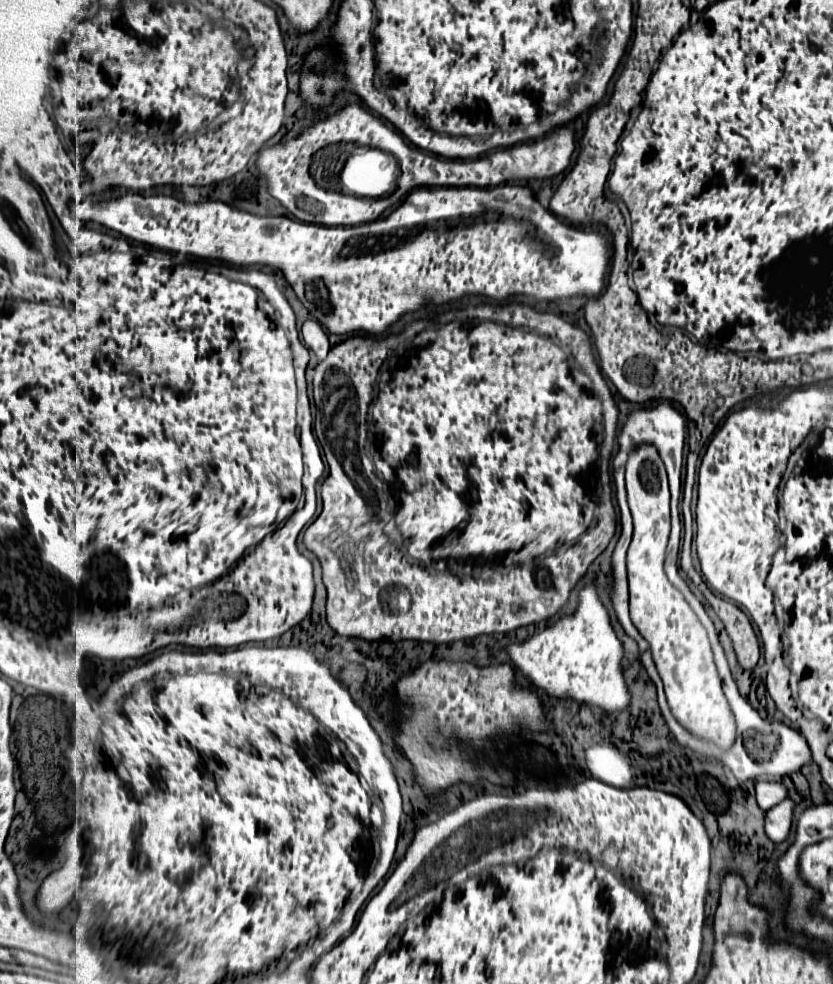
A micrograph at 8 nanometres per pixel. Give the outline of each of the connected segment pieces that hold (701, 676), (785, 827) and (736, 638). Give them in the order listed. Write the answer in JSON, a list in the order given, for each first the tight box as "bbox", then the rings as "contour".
[{"bbox":[627,446,735,750],"contour":[[[641,446],[639,450],[631,452],[629,462],[627,462],[627,498],[629,498],[629,508],[633,514],[633,540],[627,550],[627,576],[629,586],[629,612],[635,628],[647,638],[653,654],[653,662],[657,666],[657,672],[663,680],[667,702],[675,714],[675,718],[695,736],[709,738],[713,740],[719,748],[727,750],[735,742],[735,720],[733,714],[727,706],[725,694],[721,690],[721,680],[717,676],[717,668],[713,662],[713,652],[707,640],[707,632],[703,624],[699,622],[697,614],[691,610],[683,594],[669,582],[665,570],[663,570],[663,560],[665,560],[665,548],[669,540],[671,530],[670,516],[670,490],[667,486],[667,472],[665,466],[653,446]]]},{"bbox":[765,798,793,842],"contour":[[[785,798],[779,806],[771,808],[765,818],[765,832],[769,840],[773,842],[783,842],[789,836],[791,830],[791,820],[793,820],[793,800]]]},{"bbox":[703,586,761,668],"contour":[[[707,586],[703,588],[703,594],[705,594],[707,602],[711,604],[711,608],[717,612],[717,616],[723,620],[723,624],[733,640],[733,648],[737,652],[739,664],[743,668],[753,668],[759,662],[761,652],[759,652],[759,642],[757,642],[757,636],[755,636],[755,630],[753,630],[749,618],[743,614],[743,610],[739,606],[715,596]]]}]

